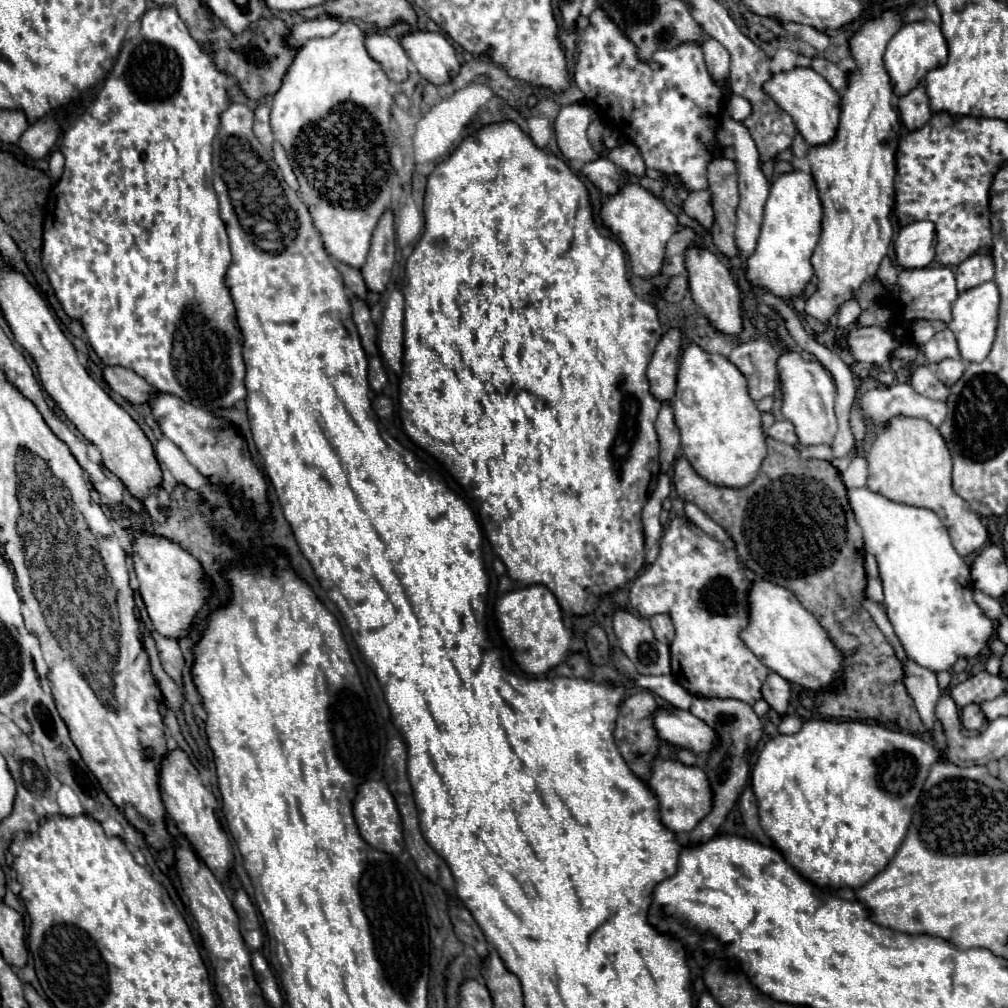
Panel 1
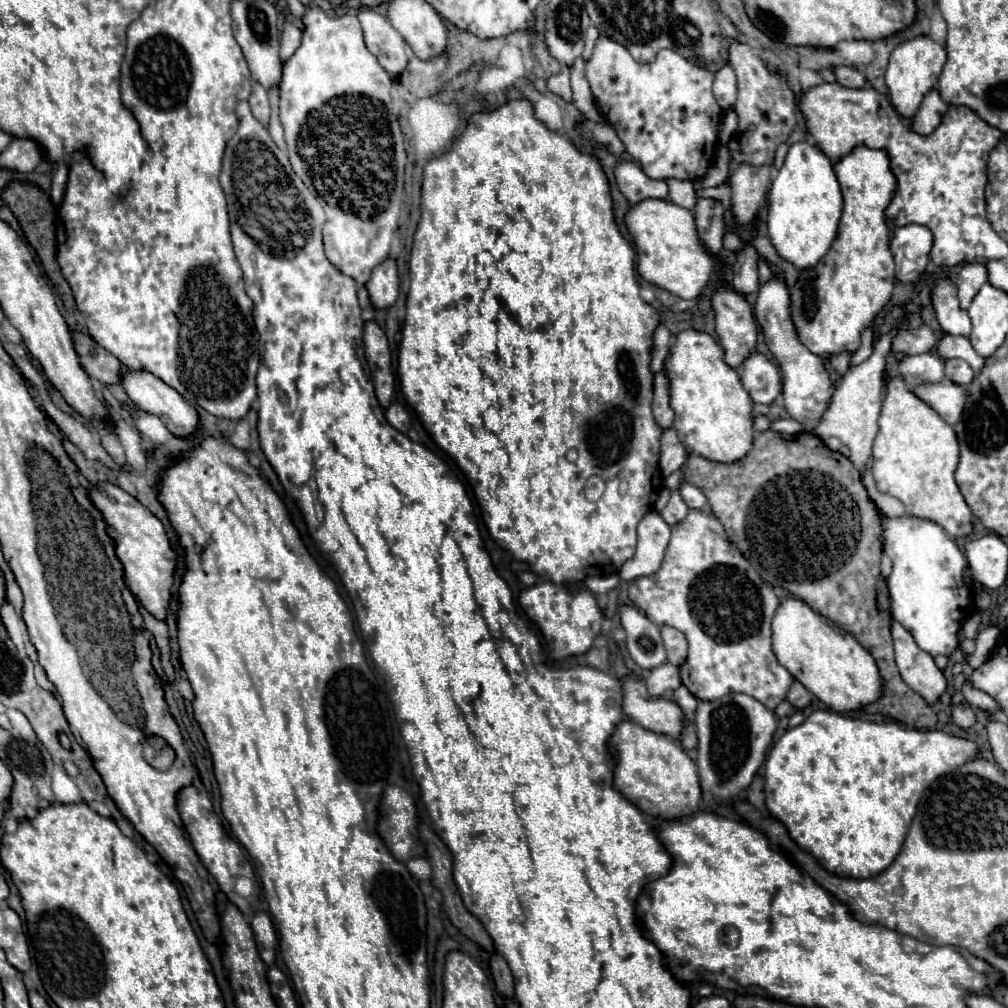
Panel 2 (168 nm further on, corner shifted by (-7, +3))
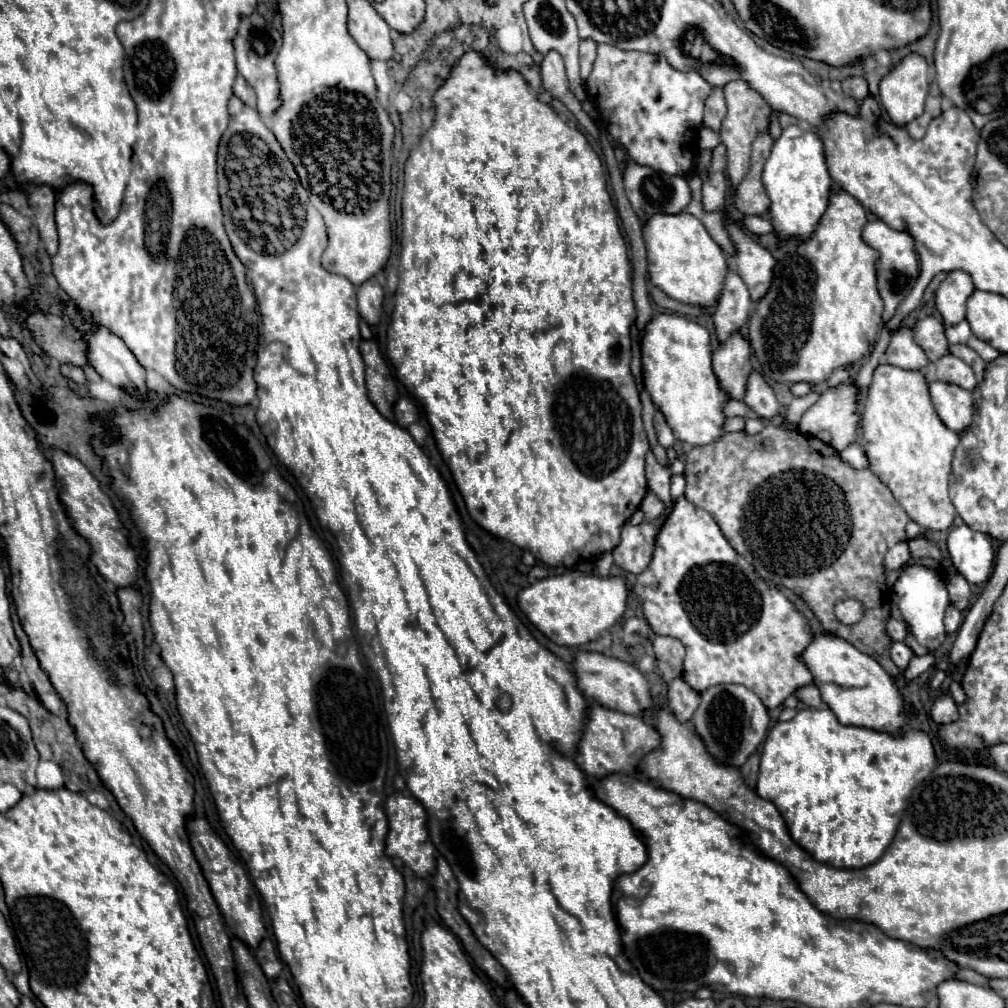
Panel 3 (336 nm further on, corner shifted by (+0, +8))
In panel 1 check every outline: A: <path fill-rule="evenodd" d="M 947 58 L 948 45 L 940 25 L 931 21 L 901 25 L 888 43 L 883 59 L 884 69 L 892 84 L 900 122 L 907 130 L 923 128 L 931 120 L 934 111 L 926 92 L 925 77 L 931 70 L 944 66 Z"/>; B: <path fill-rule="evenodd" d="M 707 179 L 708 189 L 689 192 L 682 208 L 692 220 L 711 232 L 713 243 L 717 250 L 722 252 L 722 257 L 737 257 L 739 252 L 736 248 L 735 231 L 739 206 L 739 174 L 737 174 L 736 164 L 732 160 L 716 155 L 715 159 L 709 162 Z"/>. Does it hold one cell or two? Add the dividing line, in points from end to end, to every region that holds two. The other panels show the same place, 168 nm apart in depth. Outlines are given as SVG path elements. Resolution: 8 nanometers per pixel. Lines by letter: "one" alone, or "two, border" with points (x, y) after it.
A: two, border (924, 81), (920, 81), (907, 93), (896, 99)
B: two, border (708, 188), (714, 215), (714, 224), (710, 231)

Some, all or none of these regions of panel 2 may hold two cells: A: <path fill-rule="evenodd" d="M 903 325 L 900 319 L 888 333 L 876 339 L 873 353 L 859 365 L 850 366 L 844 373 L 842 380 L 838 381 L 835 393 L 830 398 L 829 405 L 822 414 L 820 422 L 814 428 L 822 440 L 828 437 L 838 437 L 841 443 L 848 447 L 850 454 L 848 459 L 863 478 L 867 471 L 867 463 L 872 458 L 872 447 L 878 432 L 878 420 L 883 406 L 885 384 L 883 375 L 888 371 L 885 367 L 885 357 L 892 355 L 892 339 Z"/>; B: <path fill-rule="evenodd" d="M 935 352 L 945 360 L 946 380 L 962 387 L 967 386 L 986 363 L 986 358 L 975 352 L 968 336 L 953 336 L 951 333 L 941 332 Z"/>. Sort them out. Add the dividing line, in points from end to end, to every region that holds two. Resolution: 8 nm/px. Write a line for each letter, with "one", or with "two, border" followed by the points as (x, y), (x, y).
A: one
B: two, border (945, 360), (952, 357), (960, 358), (976, 373)

